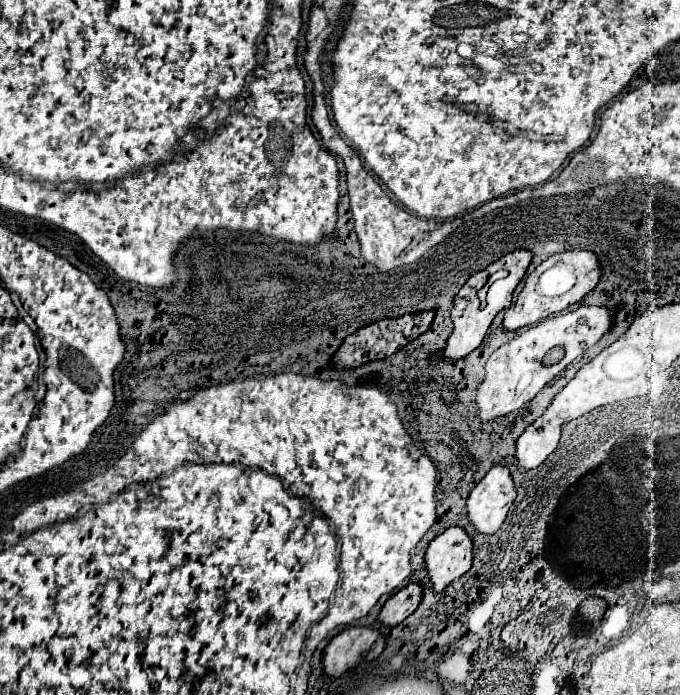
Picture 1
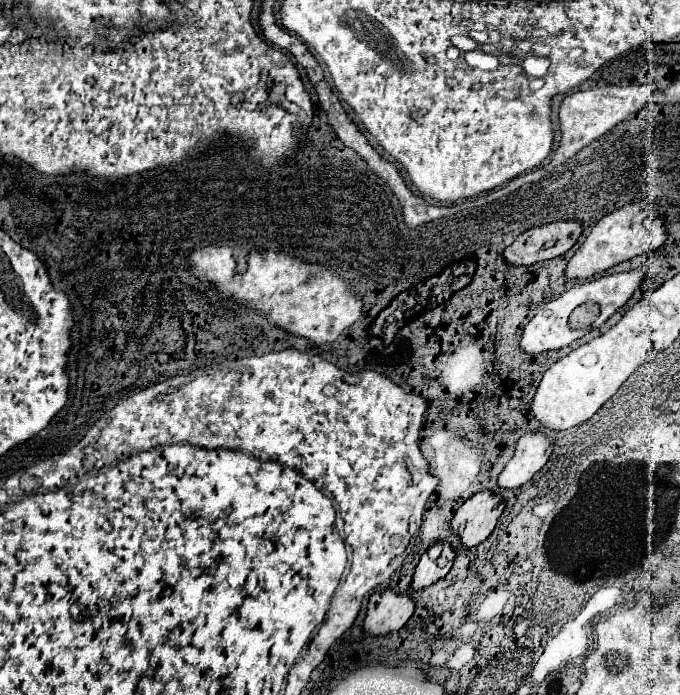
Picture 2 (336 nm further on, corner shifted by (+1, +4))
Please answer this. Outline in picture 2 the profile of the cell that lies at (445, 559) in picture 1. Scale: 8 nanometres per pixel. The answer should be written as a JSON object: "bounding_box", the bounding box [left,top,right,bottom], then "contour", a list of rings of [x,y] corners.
{"bounding_box":[451,490,505,548],"contour":[[[491,490],[473,494],[453,516],[451,528],[463,540],[467,548],[481,544],[495,528],[499,516],[505,510],[505,502]]]}

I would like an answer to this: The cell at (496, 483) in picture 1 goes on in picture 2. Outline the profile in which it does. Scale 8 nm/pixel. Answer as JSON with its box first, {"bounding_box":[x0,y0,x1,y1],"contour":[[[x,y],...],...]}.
{"bounding_box":[499,432,553,490],"contour":[[[525,432],[515,446],[515,454],[499,476],[501,490],[513,490],[529,482],[549,460],[553,452],[551,436],[543,432]]]}

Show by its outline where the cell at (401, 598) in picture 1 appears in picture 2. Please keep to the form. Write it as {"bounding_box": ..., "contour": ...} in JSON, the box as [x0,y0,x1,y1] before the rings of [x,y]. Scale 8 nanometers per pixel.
{"bounding_box":[411,542,455,590],"contour":[[[443,542],[443,552],[439,558],[431,560],[427,554],[421,556],[419,564],[417,564],[417,570],[415,570],[415,576],[413,576],[413,582],[411,582],[411,588],[413,590],[419,590],[419,588],[427,588],[431,586],[433,582],[441,580],[453,566],[453,558],[455,558],[455,550],[451,544]]]}

